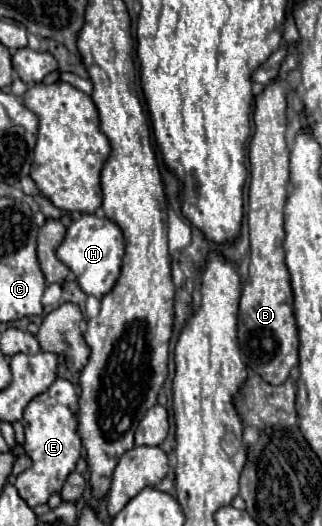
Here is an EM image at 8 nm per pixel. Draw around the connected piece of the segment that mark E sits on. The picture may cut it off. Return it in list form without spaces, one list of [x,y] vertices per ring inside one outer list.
[[[58,378],[46,392],[36,396],[28,408],[24,410],[24,430],[26,430],[26,444],[24,450],[32,458],[32,466],[18,474],[16,488],[24,502],[34,508],[44,504],[50,494],[58,492],[68,478],[68,474],[76,468],[76,460],[82,452],[82,442],[76,432],[78,428],[78,394],[72,382]]]

